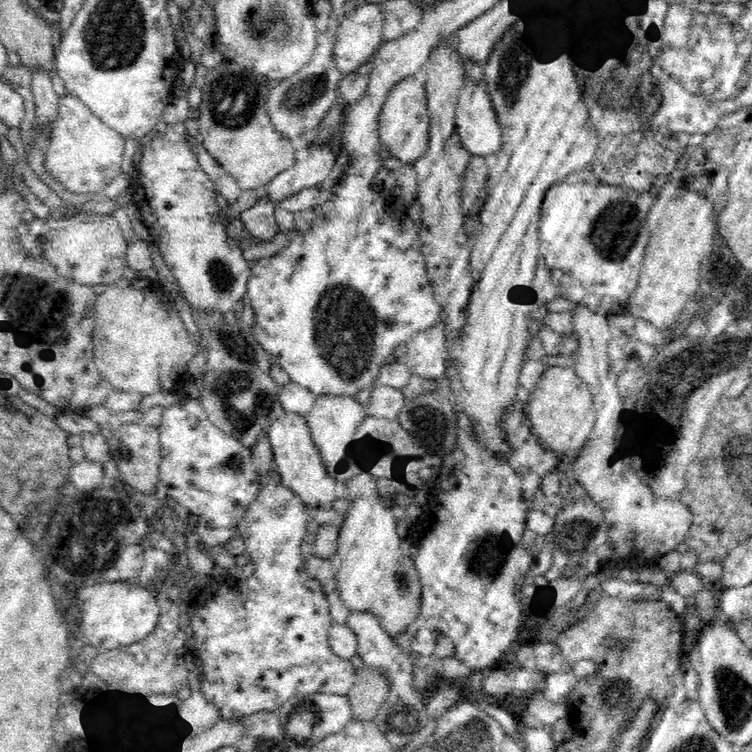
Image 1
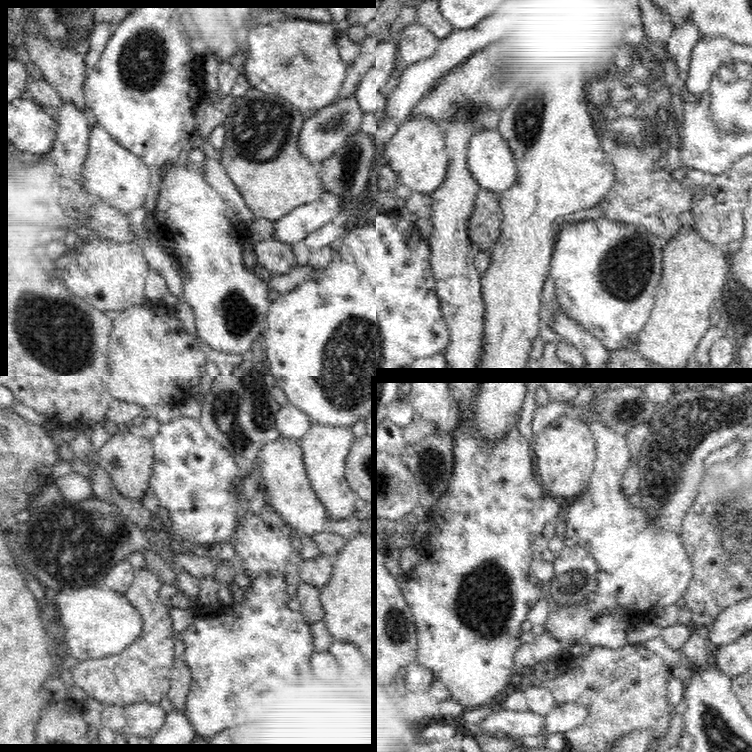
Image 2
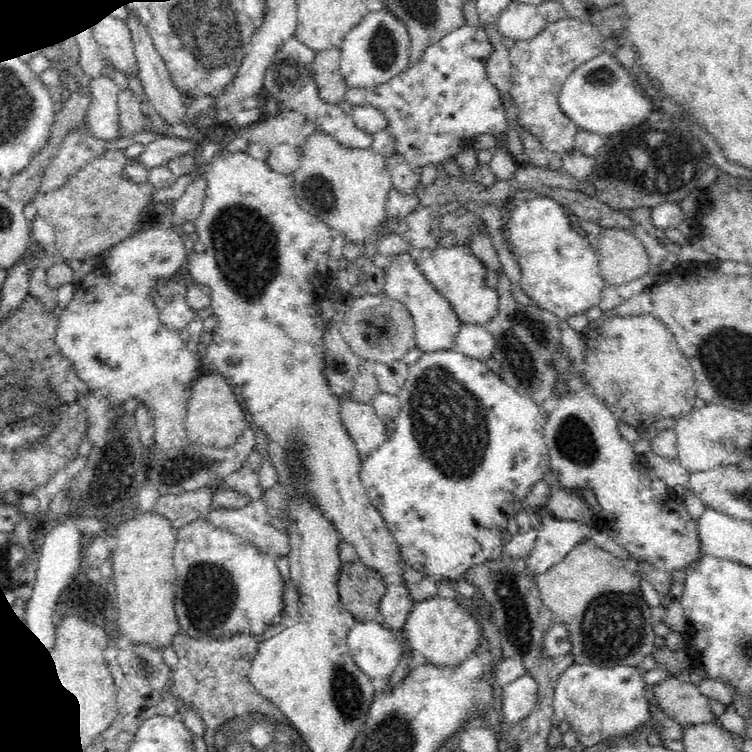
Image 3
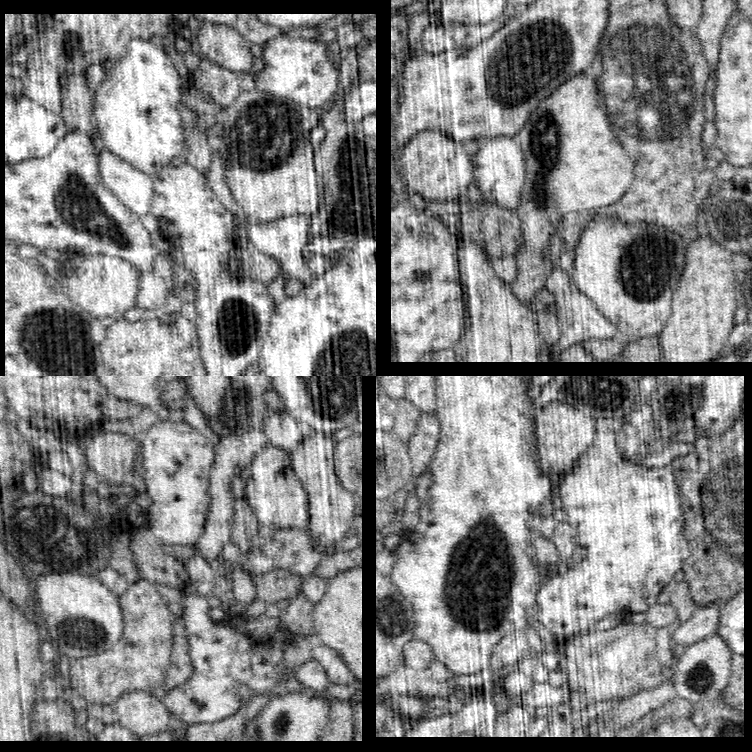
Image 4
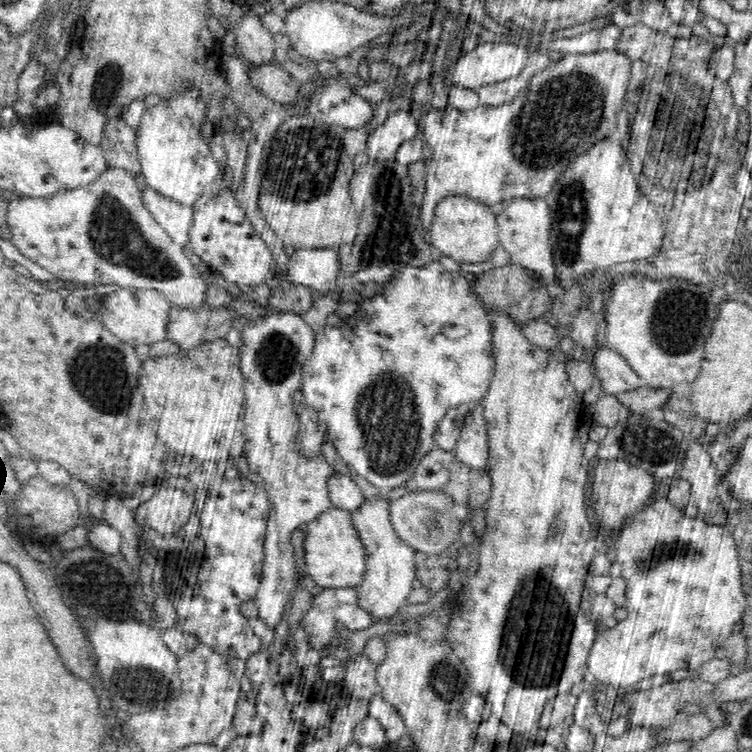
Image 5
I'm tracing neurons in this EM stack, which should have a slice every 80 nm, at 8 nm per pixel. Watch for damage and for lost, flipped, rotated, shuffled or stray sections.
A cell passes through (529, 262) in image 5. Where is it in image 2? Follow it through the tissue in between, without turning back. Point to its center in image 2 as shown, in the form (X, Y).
(491, 162)

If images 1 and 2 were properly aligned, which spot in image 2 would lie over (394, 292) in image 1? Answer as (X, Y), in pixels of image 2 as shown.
(401, 317)

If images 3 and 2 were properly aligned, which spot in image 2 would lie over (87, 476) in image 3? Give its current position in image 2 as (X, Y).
(708, 437)

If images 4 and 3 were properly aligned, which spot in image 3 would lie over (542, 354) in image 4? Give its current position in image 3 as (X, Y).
(277, 479)

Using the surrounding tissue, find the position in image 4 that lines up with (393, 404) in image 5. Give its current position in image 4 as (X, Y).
(355, 375)

